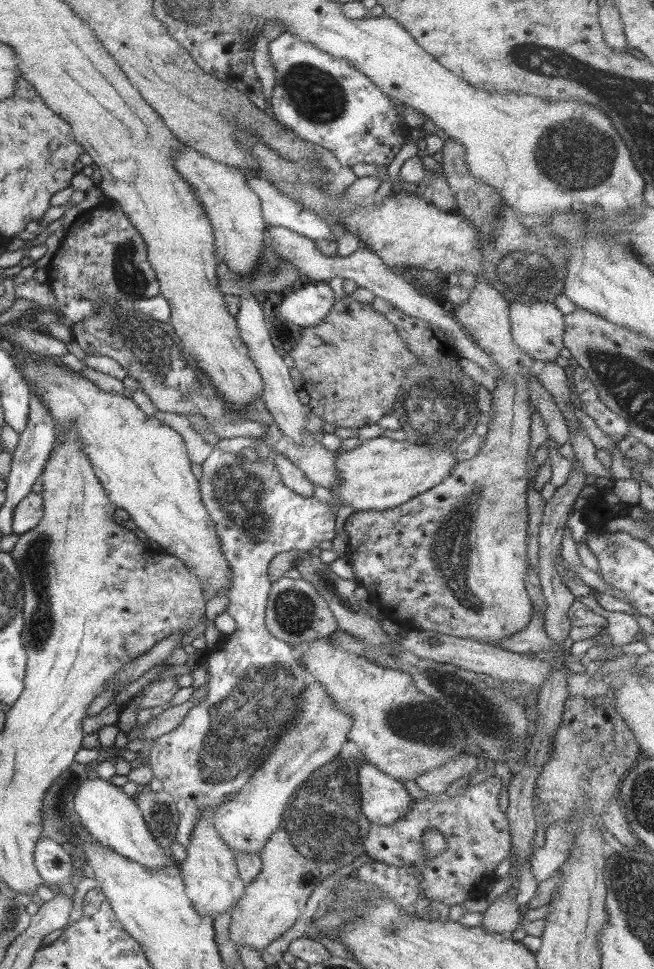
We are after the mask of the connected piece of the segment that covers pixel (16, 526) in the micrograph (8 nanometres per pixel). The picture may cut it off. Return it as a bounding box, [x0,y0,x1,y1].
[12,492,44,535]

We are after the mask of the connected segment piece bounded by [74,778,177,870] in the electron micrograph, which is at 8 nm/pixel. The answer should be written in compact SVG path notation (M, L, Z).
M96 778L80 784L80 789L76 791L74 798L74 812L78 814L81 824L92 838L116 854L152 870L177 865L174 856L165 851L148 832L148 826L144 822L134 797L128 797L112 783Z

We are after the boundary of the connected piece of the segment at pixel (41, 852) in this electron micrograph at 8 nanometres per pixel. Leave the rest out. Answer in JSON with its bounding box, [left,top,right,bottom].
[35,837,84,888]

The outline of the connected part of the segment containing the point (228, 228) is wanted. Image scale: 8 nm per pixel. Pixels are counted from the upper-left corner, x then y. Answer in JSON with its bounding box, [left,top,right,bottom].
[173,144,267,277]

